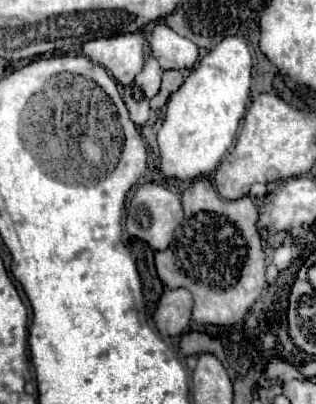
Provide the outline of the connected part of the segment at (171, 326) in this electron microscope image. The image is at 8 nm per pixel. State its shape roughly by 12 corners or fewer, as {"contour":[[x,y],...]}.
{"contour":[[166,289],[154,313],[162,337],[188,329],[192,295]]}

